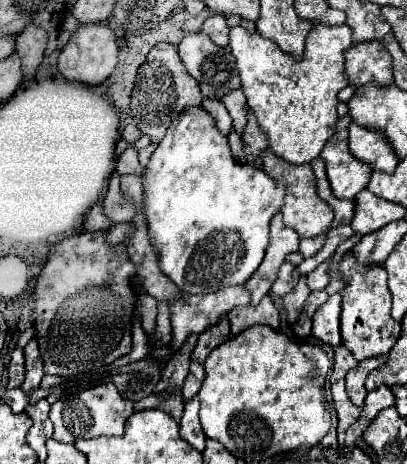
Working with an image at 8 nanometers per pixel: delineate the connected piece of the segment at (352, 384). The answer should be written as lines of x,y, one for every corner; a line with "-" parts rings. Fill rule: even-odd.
385,355
365,359
365,361
361,361
355,369
351,369
351,371
347,373
347,377
345,377
345,381
347,381
347,393
349,393
349,397
351,397
351,401
353,401
355,405
359,405
359,407
363,405
365,395
367,395
365,379
367,379
367,375
369,375
373,369
377,369
379,365
383,365
385,359
387,359

